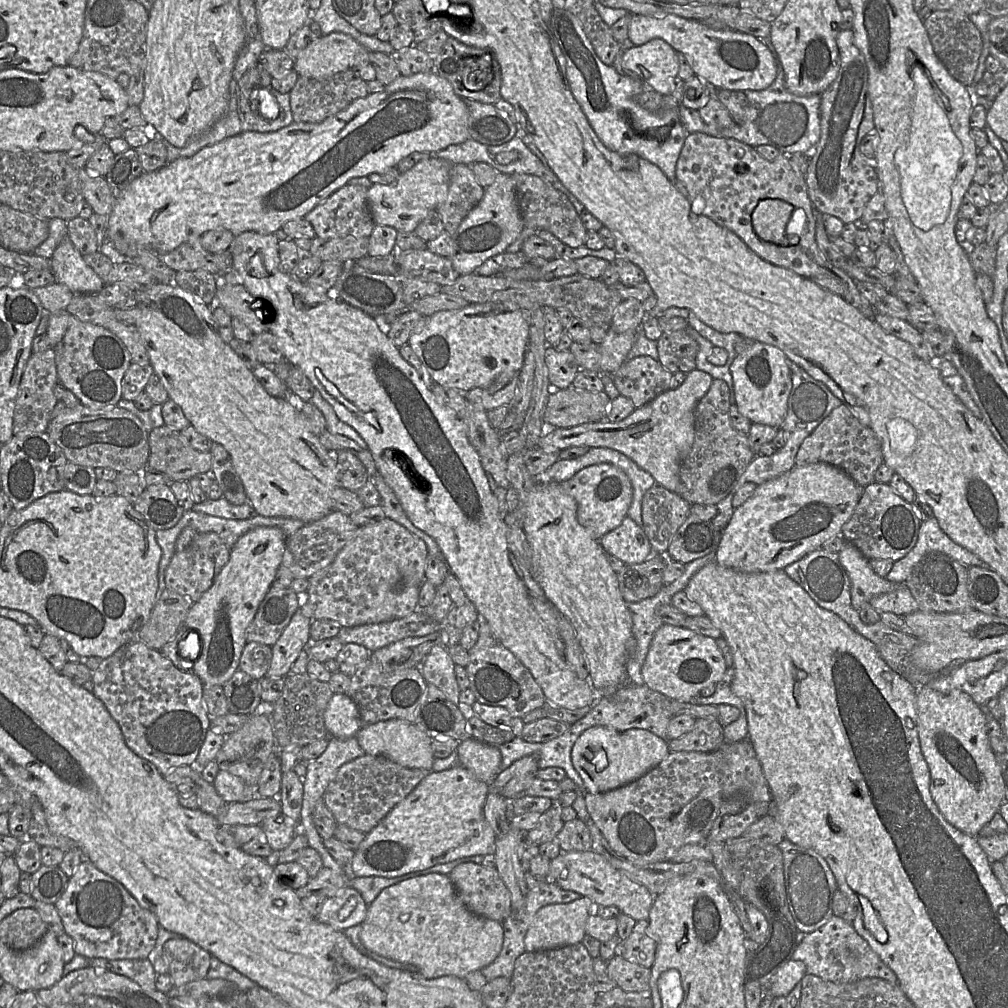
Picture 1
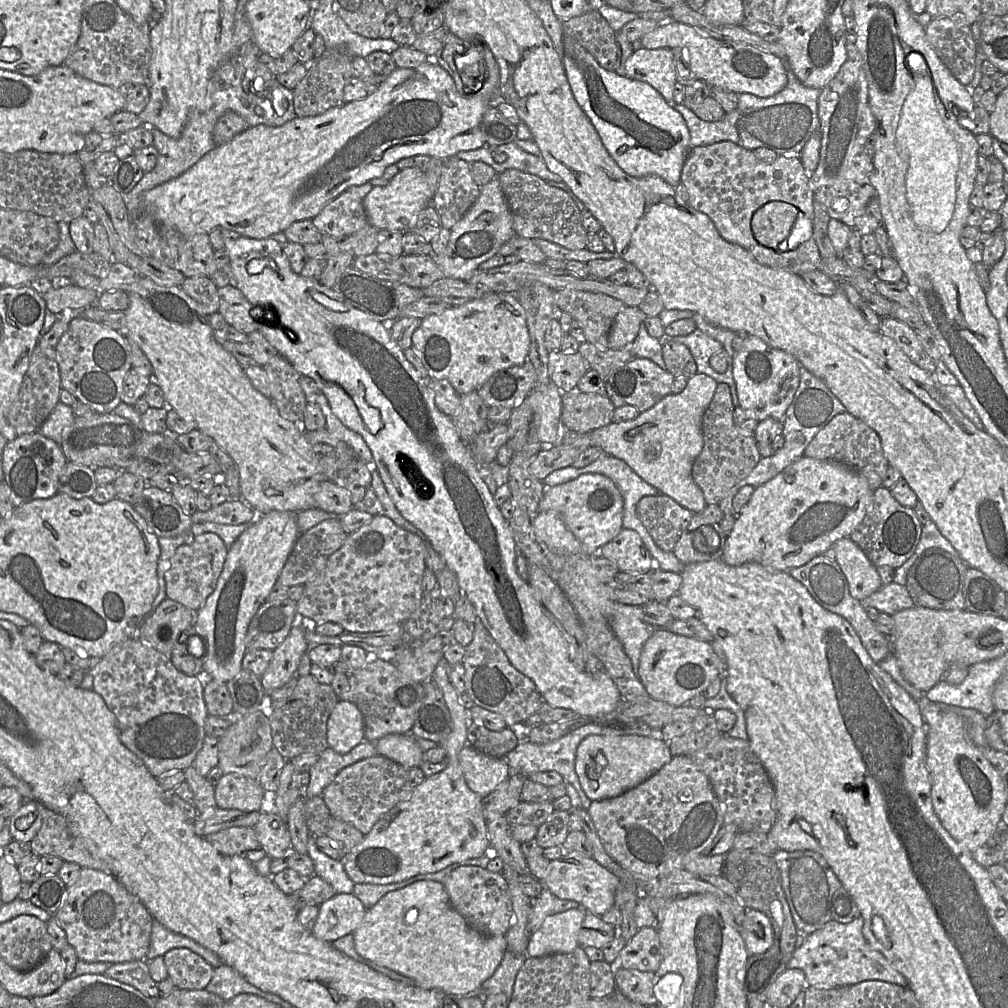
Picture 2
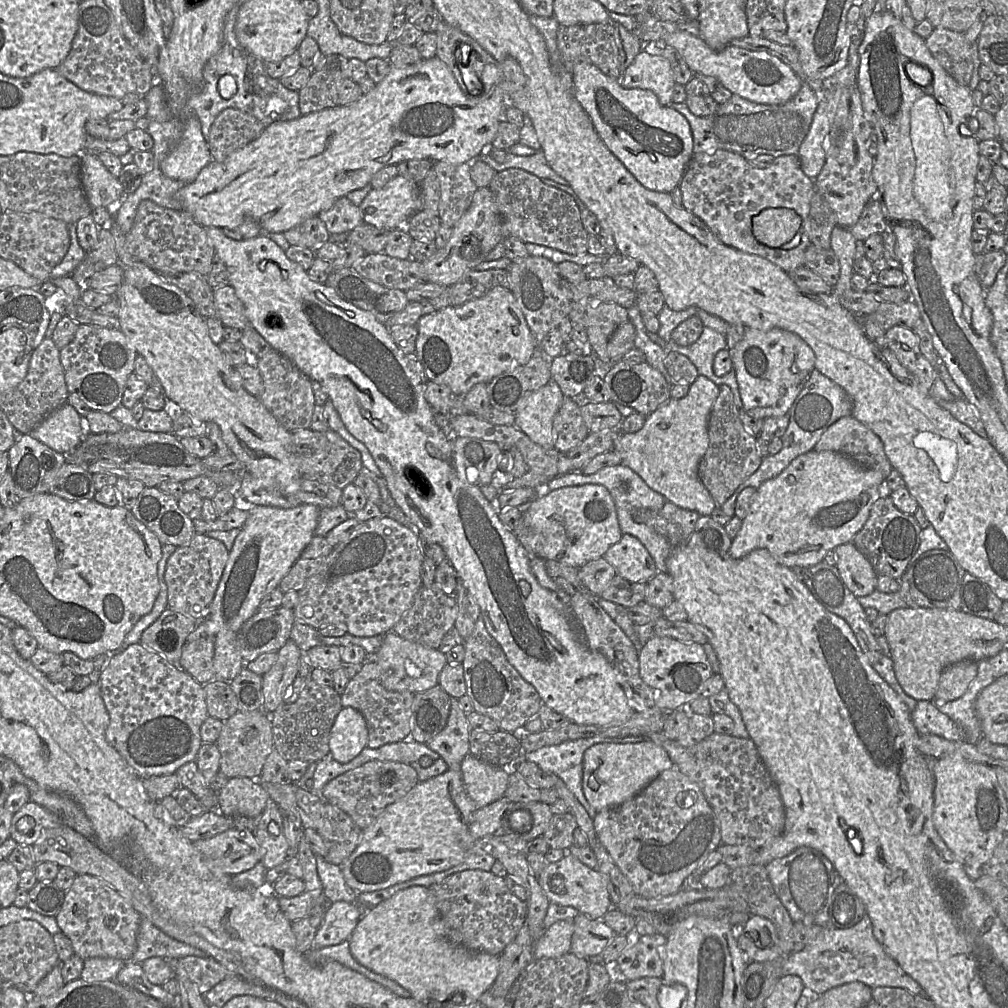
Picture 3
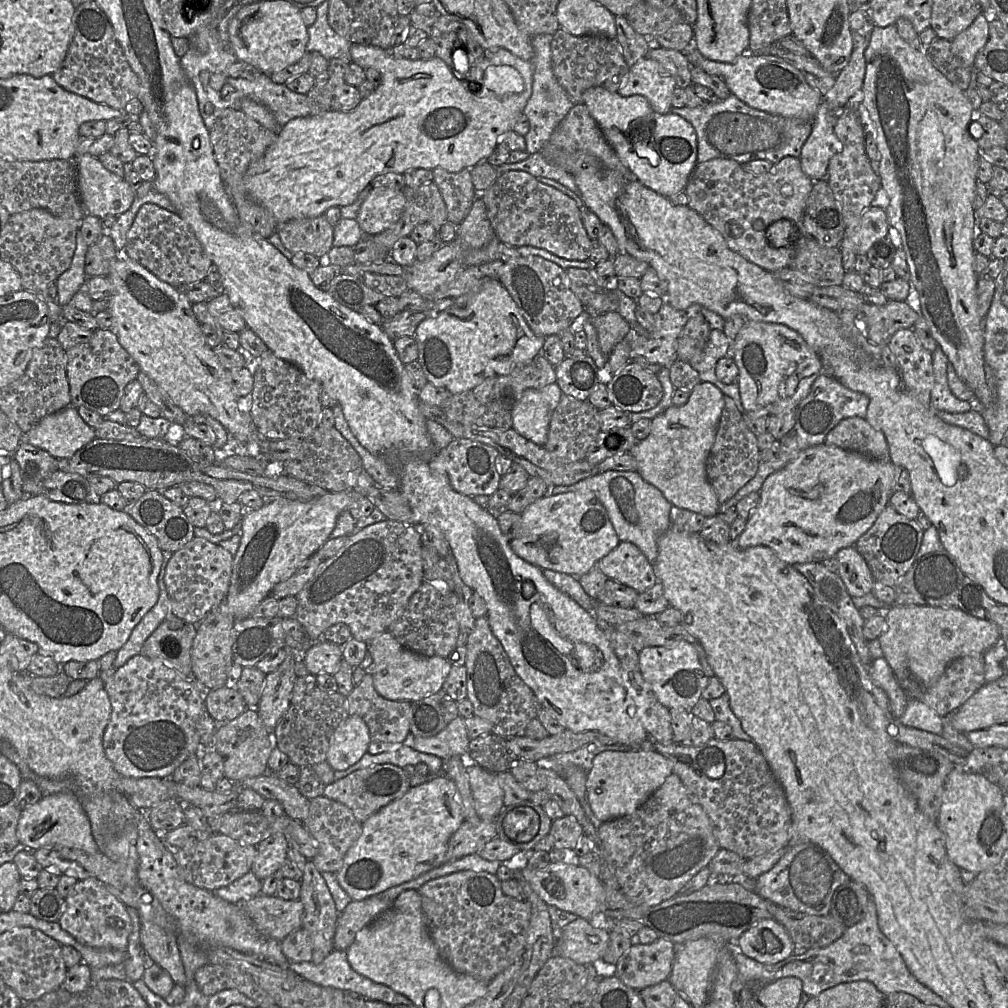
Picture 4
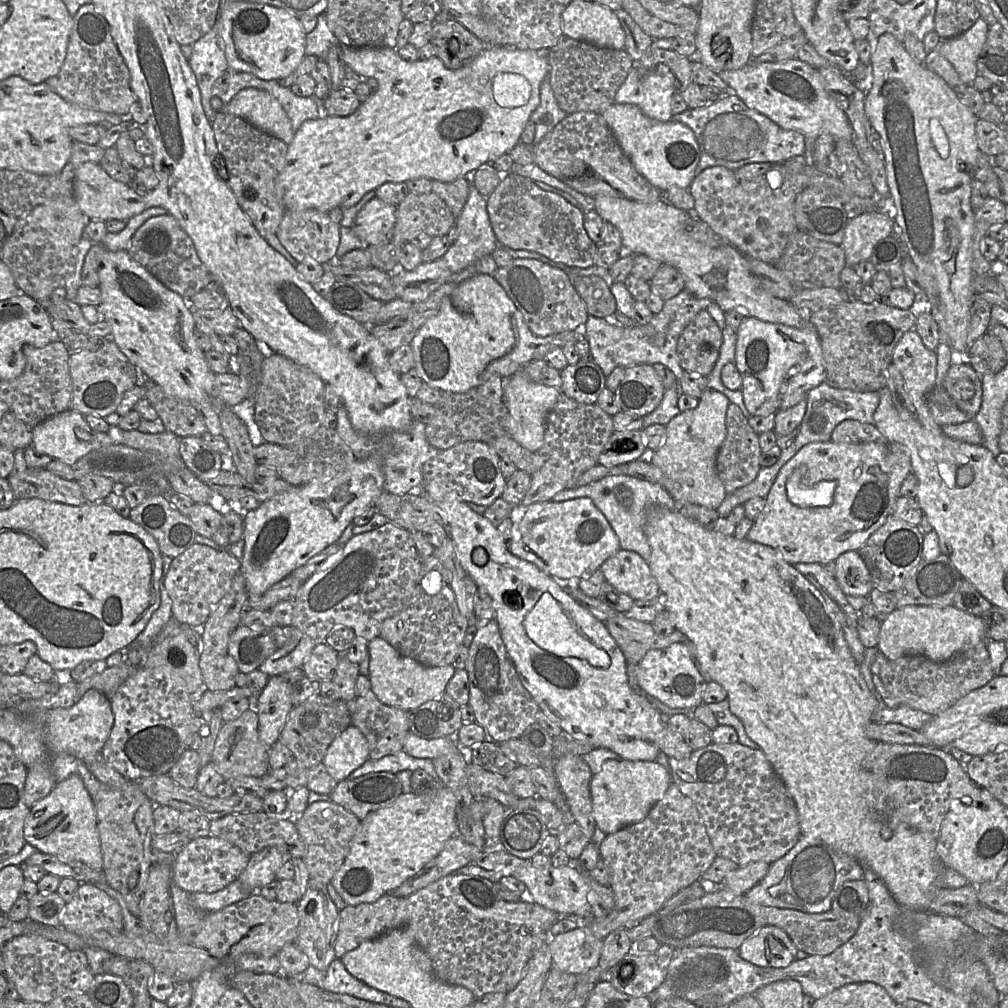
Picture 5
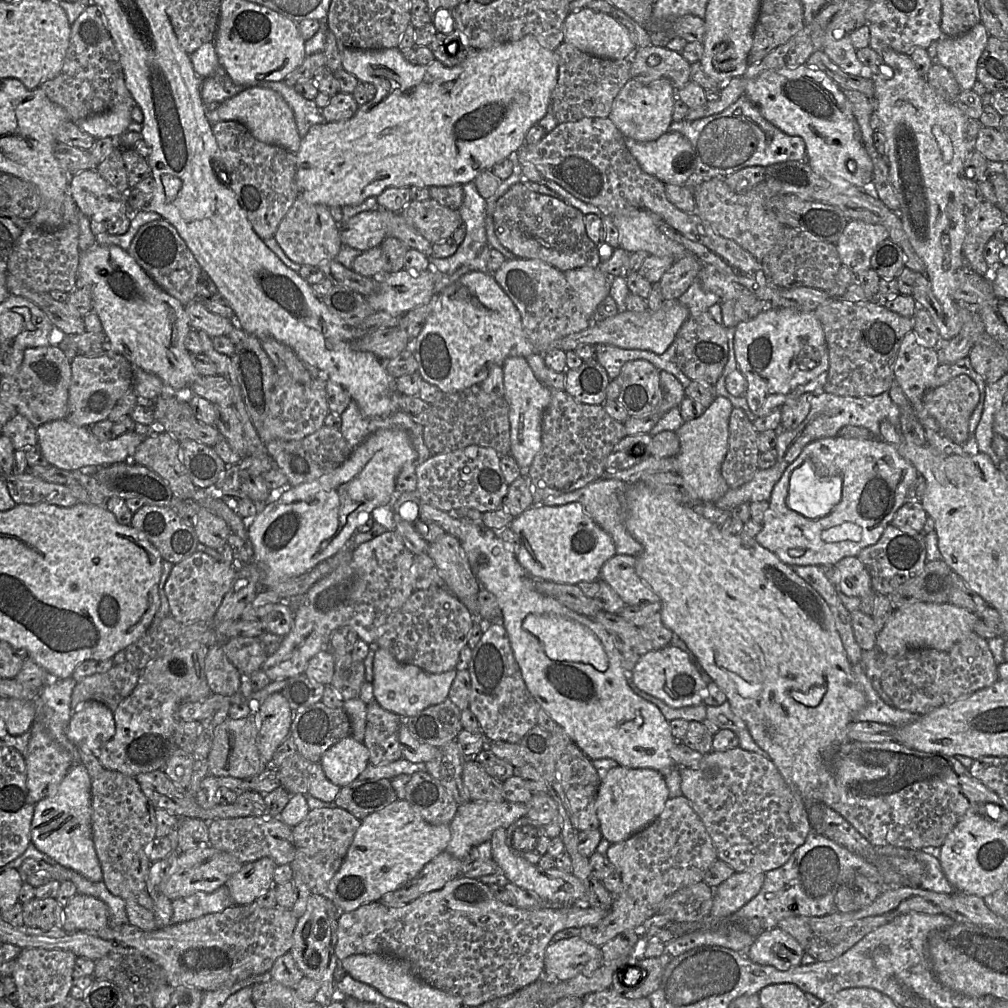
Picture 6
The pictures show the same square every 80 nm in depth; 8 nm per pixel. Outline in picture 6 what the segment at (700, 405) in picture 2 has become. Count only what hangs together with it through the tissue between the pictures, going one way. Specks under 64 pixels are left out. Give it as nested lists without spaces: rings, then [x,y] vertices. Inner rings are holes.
[[[717,396],[700,417],[684,422],[675,432],[680,441],[680,451],[676,455],[677,474],[703,502],[714,503],[729,490],[721,467],[728,451],[729,420],[733,407],[727,398]]]

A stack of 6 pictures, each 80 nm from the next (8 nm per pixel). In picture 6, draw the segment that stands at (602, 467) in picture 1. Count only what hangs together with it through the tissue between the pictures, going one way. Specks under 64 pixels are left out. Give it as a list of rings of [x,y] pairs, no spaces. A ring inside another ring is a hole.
[[[579,502],[559,506],[534,505],[517,517],[509,527],[518,536],[516,555],[534,579],[560,584],[578,584],[600,579],[603,564],[616,554],[611,536],[585,512]]]

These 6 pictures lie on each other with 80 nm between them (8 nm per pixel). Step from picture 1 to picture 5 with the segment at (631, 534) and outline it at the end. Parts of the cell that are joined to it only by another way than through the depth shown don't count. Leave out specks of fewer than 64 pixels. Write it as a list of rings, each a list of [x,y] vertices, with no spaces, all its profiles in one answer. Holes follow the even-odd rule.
[[[620,549],[599,569],[607,582],[634,601],[651,600],[660,593],[648,562],[634,551]]]

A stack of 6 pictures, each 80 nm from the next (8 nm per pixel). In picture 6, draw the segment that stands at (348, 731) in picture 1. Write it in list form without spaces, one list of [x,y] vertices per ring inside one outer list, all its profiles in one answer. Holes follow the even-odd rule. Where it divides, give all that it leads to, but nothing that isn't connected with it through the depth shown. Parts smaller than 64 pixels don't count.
[[[352,735],[330,747],[321,757],[320,764],[326,777],[334,784],[343,787],[349,785],[365,770],[369,764],[369,751],[364,743],[358,742]]]

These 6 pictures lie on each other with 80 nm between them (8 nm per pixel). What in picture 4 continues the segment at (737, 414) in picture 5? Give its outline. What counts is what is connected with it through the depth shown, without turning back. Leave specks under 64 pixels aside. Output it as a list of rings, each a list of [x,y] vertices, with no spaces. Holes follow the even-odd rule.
[[[724,395],[724,407],[715,442],[706,463],[707,478],[720,504],[732,498],[740,488],[755,477],[760,462],[757,436],[747,427],[735,401],[731,397]]]

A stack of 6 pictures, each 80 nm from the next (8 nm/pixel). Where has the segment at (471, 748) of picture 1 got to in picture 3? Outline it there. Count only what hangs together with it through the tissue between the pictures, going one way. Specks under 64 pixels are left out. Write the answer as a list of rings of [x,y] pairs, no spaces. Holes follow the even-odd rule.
[[[470,753],[461,764],[464,787],[475,809],[487,806],[504,796],[510,769],[492,766]]]

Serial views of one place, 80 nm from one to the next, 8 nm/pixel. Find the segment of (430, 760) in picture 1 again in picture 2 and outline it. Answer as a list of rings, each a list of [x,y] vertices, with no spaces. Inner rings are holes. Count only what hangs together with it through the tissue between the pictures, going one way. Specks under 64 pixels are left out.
[[[389,734],[372,743],[378,755],[404,767],[419,767],[423,762],[424,752],[411,734]]]

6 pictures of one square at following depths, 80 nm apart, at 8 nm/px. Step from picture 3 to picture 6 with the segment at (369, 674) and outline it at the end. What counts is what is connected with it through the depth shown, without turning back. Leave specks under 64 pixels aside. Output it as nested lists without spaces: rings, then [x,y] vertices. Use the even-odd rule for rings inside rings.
[[[376,700],[367,704],[364,745],[369,751],[369,763],[387,765],[401,758],[399,729],[403,718],[385,710]]]

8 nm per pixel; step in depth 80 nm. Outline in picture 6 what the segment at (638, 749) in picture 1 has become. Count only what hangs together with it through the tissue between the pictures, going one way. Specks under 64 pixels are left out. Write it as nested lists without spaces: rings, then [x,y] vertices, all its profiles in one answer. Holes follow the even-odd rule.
[[[621,765],[609,769],[600,782],[596,797],[596,812],[602,838],[611,844],[627,840],[654,822],[668,799],[668,787],[659,771]]]

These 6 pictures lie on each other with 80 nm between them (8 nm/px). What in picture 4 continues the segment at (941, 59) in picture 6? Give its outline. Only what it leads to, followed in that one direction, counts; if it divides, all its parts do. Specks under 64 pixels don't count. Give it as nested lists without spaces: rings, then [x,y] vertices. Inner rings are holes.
[[[980,14],[973,24],[951,40],[951,50],[964,65],[972,68],[977,54],[989,39],[989,22],[984,14]]]

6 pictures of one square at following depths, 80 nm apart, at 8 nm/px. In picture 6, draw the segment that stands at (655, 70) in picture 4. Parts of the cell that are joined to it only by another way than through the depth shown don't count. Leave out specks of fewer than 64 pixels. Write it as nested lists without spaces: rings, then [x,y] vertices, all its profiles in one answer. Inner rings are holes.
[[[630,79],[614,99],[608,118],[625,138],[638,142],[654,141],[670,130],[676,94],[667,79],[656,80],[649,84],[641,84]]]

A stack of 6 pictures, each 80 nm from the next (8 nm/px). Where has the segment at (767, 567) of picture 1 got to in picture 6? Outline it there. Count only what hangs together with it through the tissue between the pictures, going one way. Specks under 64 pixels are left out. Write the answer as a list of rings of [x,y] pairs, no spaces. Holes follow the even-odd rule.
[[[836,436],[813,441],[804,447],[774,486],[769,507],[762,522],[762,529],[754,539],[788,566],[835,565],[842,558],[857,556],[863,548],[878,542],[897,510],[906,502],[906,492],[917,476],[915,467],[899,454],[897,447],[881,438],[861,439]],[[805,461],[813,462],[818,477],[841,476],[842,478],[840,502],[828,515],[819,519],[806,518],[789,509],[786,504],[791,474]]]

